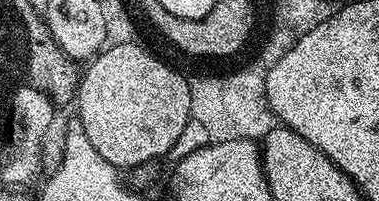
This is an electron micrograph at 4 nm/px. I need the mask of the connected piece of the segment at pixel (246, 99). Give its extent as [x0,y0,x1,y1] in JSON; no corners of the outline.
[189,63,279,141]

